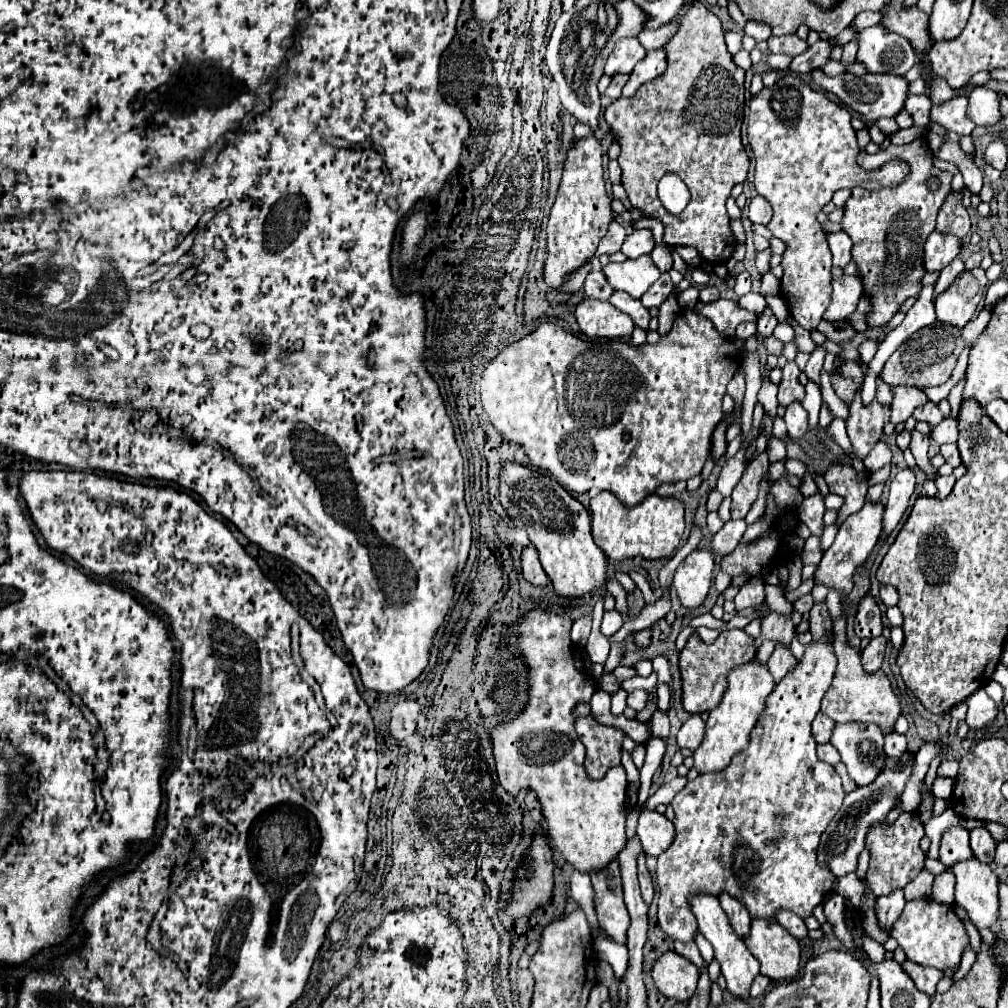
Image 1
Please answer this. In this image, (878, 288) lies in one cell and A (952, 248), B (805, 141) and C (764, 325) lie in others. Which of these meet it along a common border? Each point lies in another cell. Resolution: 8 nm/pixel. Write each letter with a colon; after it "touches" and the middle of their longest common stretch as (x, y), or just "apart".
A: touches (923, 251)
B: touches (879, 168)
C: apart

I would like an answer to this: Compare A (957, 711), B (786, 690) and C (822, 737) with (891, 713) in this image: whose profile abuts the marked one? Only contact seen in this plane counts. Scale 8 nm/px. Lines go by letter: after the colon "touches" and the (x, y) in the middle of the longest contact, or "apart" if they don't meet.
A: apart
B: touches (832, 677)
C: touches (829, 717)

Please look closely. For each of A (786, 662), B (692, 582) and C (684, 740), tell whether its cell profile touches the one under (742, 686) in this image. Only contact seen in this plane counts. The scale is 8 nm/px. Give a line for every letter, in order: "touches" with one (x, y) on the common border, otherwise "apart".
A: touches (770, 673)
B: apart
C: touches (703, 736)

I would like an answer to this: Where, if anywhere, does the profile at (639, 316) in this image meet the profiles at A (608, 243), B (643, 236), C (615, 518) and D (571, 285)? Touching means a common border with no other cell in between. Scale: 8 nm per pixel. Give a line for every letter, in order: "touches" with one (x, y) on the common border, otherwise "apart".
A: apart
B: apart
C: apart
D: apart

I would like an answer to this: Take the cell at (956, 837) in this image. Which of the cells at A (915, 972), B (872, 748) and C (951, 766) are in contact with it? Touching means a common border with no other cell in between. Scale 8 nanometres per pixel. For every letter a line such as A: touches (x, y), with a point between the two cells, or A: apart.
A: apart
B: apart
C: apart

